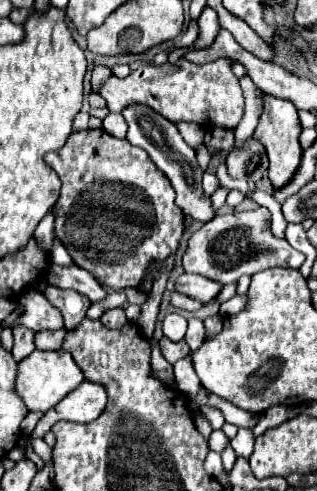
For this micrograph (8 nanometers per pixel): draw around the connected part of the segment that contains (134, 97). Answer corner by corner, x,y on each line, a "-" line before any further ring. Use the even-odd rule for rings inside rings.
179,58
175,64
165,62
161,66
157,66
155,62
145,62
123,80
119,80
115,76
109,78
103,84
99,94
107,100
107,106
111,112
121,112
123,108
127,108
127,104
143,104
143,106
153,108
157,114
165,116
171,122
195,122
205,128
235,130
243,118
243,112
245,112
243,90
239,86
239,78
231,70
229,58
219,58
219,60
207,62
207,64
191,64
191,60
185,60
185,58

